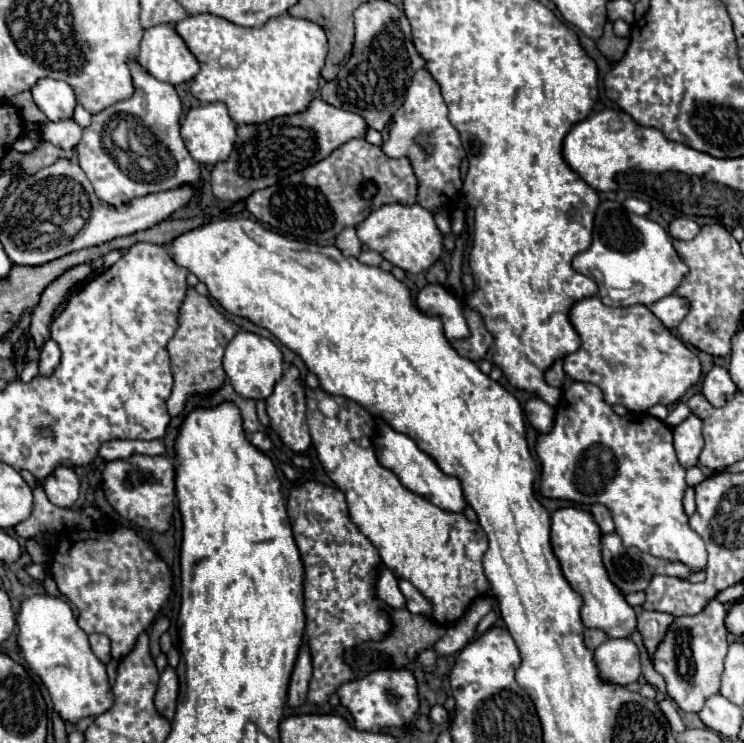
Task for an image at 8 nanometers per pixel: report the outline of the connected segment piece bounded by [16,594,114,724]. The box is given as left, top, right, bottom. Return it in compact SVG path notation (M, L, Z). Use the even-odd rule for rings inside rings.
M32 596L22 602L18 624L18 646L30 668L42 678L50 692L54 710L68 724L76 724L86 716L100 716L114 704L106 666L92 654L86 632L76 624L72 608L52 596Z

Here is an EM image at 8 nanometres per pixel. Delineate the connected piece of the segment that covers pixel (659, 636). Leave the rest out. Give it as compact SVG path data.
M644 610L638 616L638 632L644 638L644 646L648 650L648 658L654 658L656 648L664 640L664 634L668 632L668 626L674 622L672 614L660 614L658 610Z

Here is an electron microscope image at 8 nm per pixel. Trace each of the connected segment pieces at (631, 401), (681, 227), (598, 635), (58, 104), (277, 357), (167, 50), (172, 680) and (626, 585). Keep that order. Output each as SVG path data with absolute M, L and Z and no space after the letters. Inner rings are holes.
M598 296L582 298L570 308L570 322L578 332L582 346L564 356L564 372L572 380L596 384L604 392L604 400L608 404L622 404L632 412L644 412L654 404L672 404L682 394L694 386L700 378L700 360L698 356L686 348L670 330L642 304L628 308L610 308L600 302Z
M680 217L672 221L668 232L676 240L692 240L700 232L700 226L692 218Z
M590 628L588 632L586 632L586 644L590 646L590 648L598 648L602 642L606 642L608 640L608 634L604 632L604 630L596 630L596 628Z
M38 78L30 88L36 106L48 116L48 120L60 120L72 116L76 106L76 96L72 86L54 78Z
M238 332L226 346L226 352L224 352L224 370L226 370L226 376L230 378L234 390L244 396L244 398L252 398L252 400L266 400L272 390L274 390L274 384L280 380L282 376L282 370L284 370L284 360L282 360L282 352L280 348L268 340L268 338L262 338L258 334L252 334L252 332Z
M168 24L152 26L144 32L138 62L156 80L172 86L192 80L200 70L198 60Z
M166 668L160 676L160 684L158 684L158 692L154 698L156 710L166 718L172 720L174 712L176 712L176 696L178 696L178 678L176 678L176 670L174 668Z
M616 532L602 536L602 560L610 580L620 588L622 594L646 590L652 574L668 574L676 578L688 578L692 574L692 570L682 562L658 560L642 554L636 548L626 548Z

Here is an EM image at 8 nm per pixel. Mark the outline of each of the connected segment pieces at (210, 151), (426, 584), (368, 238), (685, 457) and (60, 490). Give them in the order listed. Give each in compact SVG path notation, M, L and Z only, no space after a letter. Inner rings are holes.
M210 102L196 108L190 108L182 122L182 140L190 152L190 156L200 164L216 164L228 158L234 140L236 140L236 122L230 118L224 102Z
M306 388L308 428L310 428L312 444L316 448L316 454L320 458L326 474L346 496L352 522L378 548L382 562L394 572L394 576L410 580L424 594L424 598L428 598L428 602L432 602L432 620L434 622L438 622L440 626L450 626L450 624L458 622L464 616L464 612L468 610L468 606L478 596L490 592L490 584L488 584L488 578L482 568L482 556L488 550L488 538L486 538L484 530L480 528L478 522L470 522L464 514L440 510L438 506L430 504L422 496L418 496L418 494L410 492L406 486L402 486L400 480L396 478L396 474L390 472L388 468L380 466L380 462L376 458L374 446L372 446L372 434L376 428L374 416L368 410L364 410L364 406L360 406L344 396L336 396L334 400L340 406L338 416L326 418L318 410L318 402L324 396L328 396L328 394L320 388L316 388L316 390Z
M384 204L360 222L356 234L364 246L382 254L392 266L410 274L428 270L442 254L442 234L434 222L434 216L420 204Z
M690 414L684 422L674 426L674 448L684 468L698 464L700 450L704 448L704 438L702 438L702 422L696 414Z
M58 466L44 480L44 490L46 490L46 496L52 504L56 504L60 508L70 508L78 498L80 482L78 482L78 476L72 468Z

